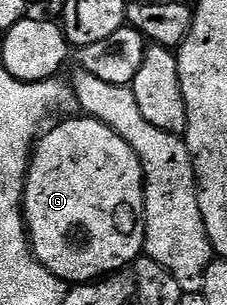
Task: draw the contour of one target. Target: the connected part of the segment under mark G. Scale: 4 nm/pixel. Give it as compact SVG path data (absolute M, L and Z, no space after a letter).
M75 115L54 125L34 146L23 188L23 215L31 250L35 258L62 281L97 281L124 269L143 253L143 168L133 147L129 147L117 131L105 127L105 123L97 119Z

